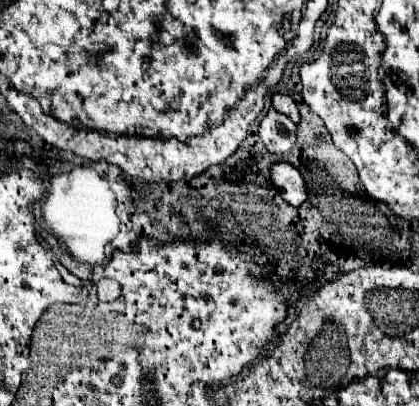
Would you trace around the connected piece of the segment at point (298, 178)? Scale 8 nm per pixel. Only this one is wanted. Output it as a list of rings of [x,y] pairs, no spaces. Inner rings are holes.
[[[286,162],[274,164],[272,182],[278,188],[278,192],[282,194],[282,198],[292,206],[298,208],[300,204],[304,204],[308,200],[308,184],[298,168],[294,168]]]

